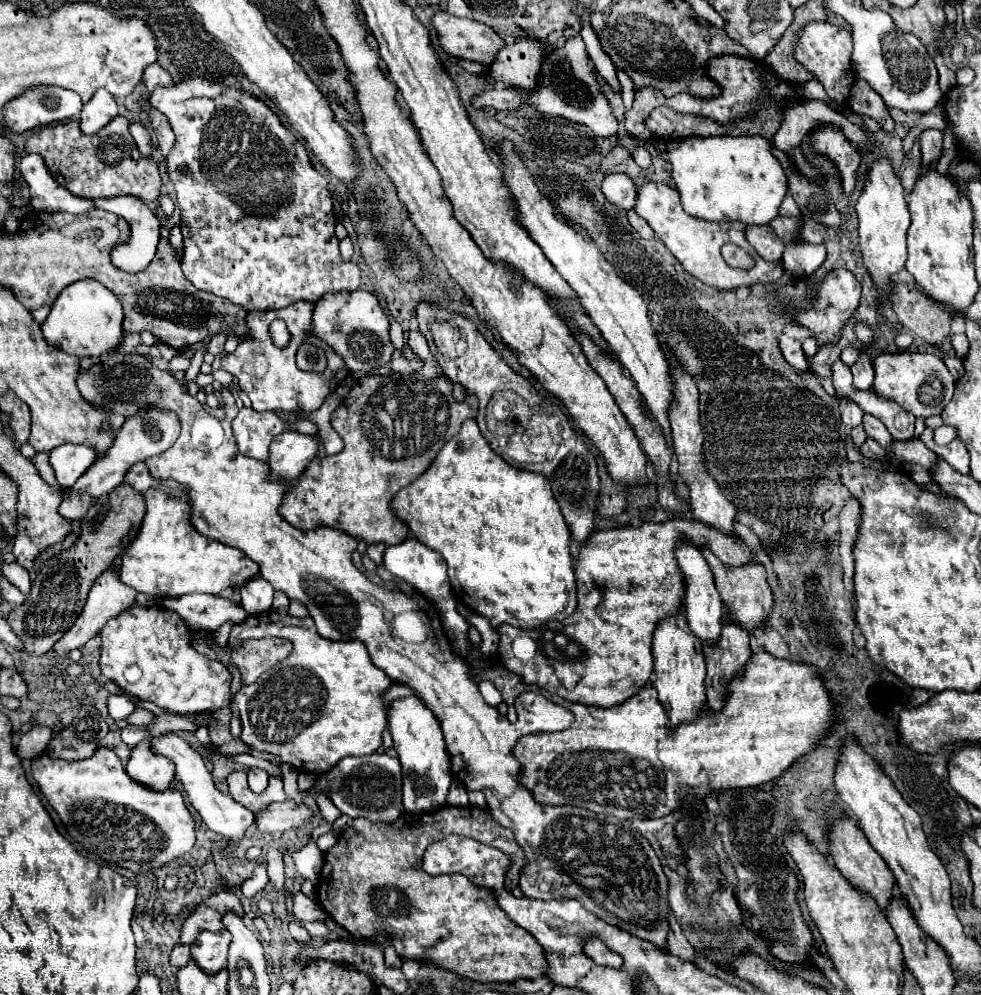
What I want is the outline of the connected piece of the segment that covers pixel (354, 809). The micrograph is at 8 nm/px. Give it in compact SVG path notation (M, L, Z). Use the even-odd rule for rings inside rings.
M372 753L364 757L344 757L334 769L324 773L318 783L304 795L326 793L334 805L344 813L354 817L366 817L370 821L394 821L404 813L402 807L402 773L398 757L386 753Z

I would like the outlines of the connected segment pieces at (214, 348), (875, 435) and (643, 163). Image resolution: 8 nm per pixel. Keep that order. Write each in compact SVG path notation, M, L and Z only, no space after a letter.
M220 331L220 333L216 333L216 335L212 335L212 337L210 337L210 341L208 341L208 352L212 353L215 357L222 357L224 354L225 342L226 335L222 335L222 331Z
M864 415L864 429L866 429L868 437L878 441L884 449L888 449L888 445L892 443L892 435L884 427L884 423L880 419L876 419L874 415Z
M638 145L638 147L634 149L632 157L634 157L634 161L636 161L642 169L650 167L650 163L652 163L652 157L650 157L650 153L648 153L648 149L646 149L644 145Z

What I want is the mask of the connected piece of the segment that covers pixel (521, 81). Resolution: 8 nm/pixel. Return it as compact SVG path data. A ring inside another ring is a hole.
M540 41L508 43L496 61L490 65L488 75L498 83L510 83L518 89L534 89L542 63Z

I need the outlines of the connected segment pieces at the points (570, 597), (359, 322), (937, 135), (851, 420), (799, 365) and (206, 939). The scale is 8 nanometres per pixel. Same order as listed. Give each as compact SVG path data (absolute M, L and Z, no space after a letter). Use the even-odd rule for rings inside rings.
M466 419L460 433L440 449L432 465L392 497L390 509L408 525L420 543L446 559L456 599L488 617L494 629L502 623L528 629L528 623L560 621L574 613L576 583L574 559L570 555L570 527L562 517L550 483L542 473L510 467L490 449L474 419Z
M340 291L326 293L314 307L310 335L328 343L346 363L350 371L370 371L378 369L392 357L392 343L388 337L388 317L384 315L376 295L368 291ZM350 339L352 339L352 355L350 355Z
M926 129L920 135L920 147L922 147L922 165L930 165L942 155L942 133L938 129Z
M846 401L844 409L842 409L842 421L844 421L844 425L848 425L848 427L860 425L862 423L862 415L864 415L864 411L858 405L854 405L852 401Z
M780 335L780 349L782 349L784 359L790 365L794 365L800 371L808 369L808 359L806 359L806 355L802 351L802 343L800 341L796 341L796 339L788 337L788 335Z
M202 931L196 941L190 945L192 959L198 963L198 967L208 973L216 975L218 971L226 969L226 955L228 955L228 945L230 945L230 933L210 933Z

